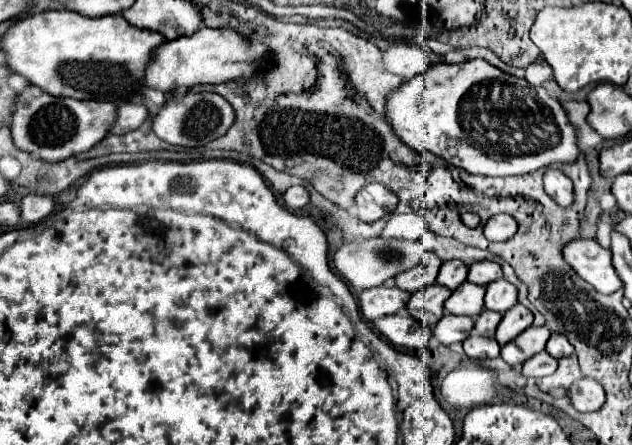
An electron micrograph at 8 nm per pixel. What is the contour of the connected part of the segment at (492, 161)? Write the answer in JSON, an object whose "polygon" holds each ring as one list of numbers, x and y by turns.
{"polygon":[[475,58,475,60,465,60,461,64,435,64,429,66,425,72,417,74,415,78,403,82,389,98,387,98,387,120,391,120,391,126,395,130,395,134,411,148,415,148,417,152,433,152,441,158,445,158,447,162,451,162,453,166,459,166,463,170,467,170,469,174,483,174,483,176,511,176,511,174,529,174,535,172,539,168,547,168,553,164,565,164,565,162,575,162,577,154,579,154,579,146,577,146,577,138,575,138,575,128,569,124,565,110,561,108,561,104,547,94,545,88,533,88,529,86,527,80,519,80,513,76,507,76,505,72,501,72,499,68,491,66,487,60,483,58]]}

